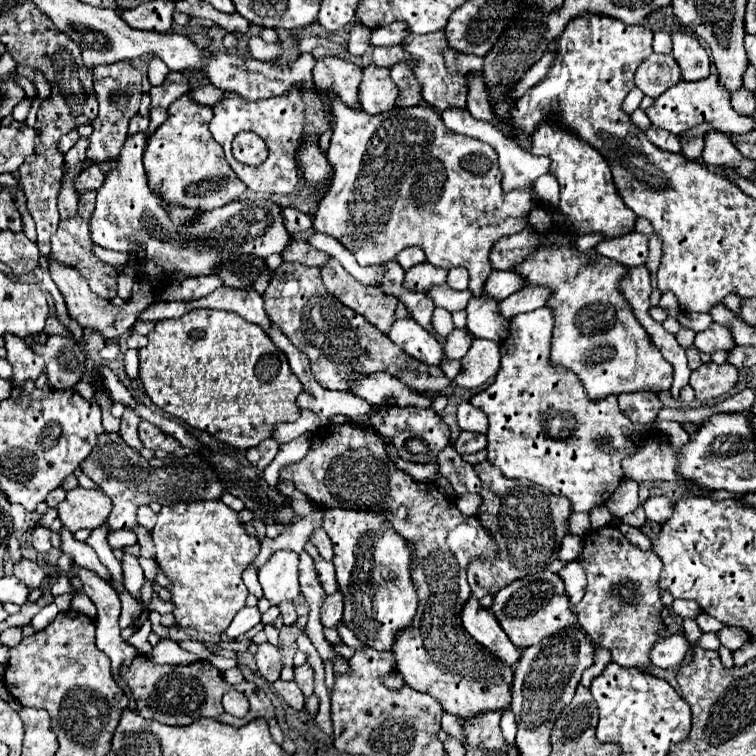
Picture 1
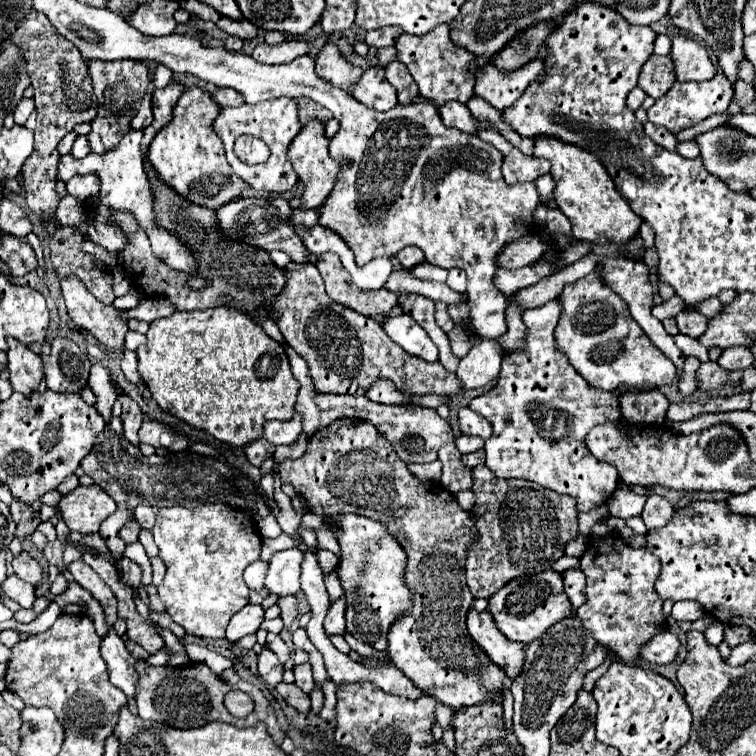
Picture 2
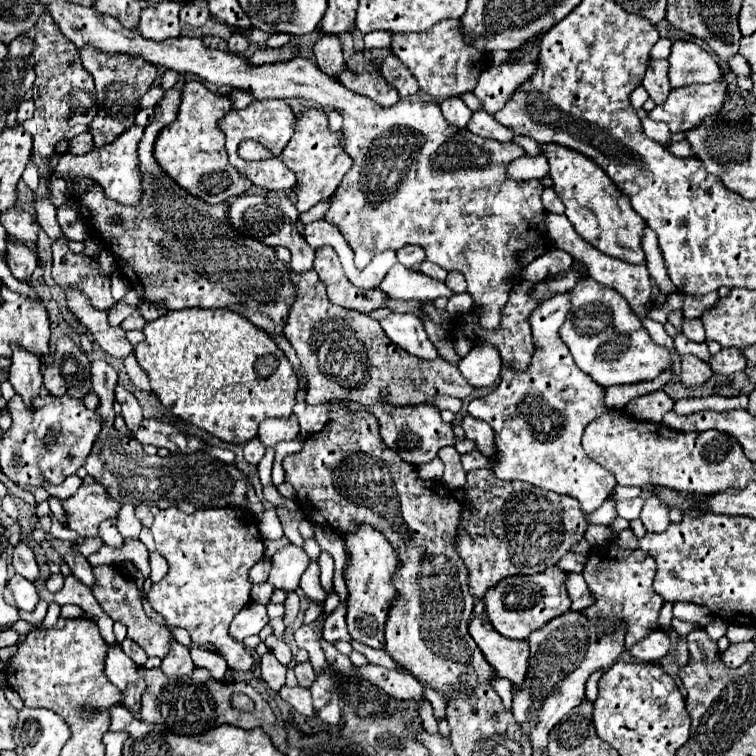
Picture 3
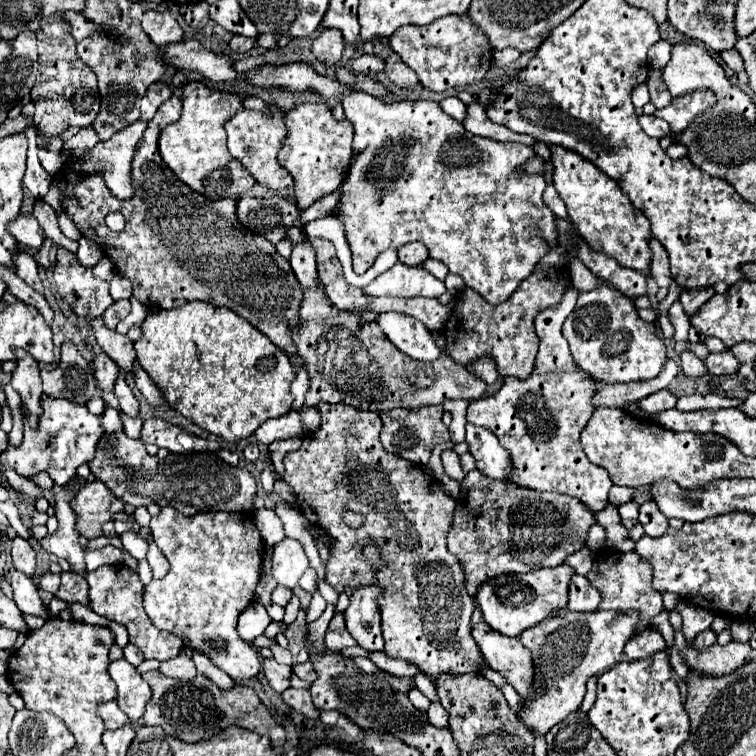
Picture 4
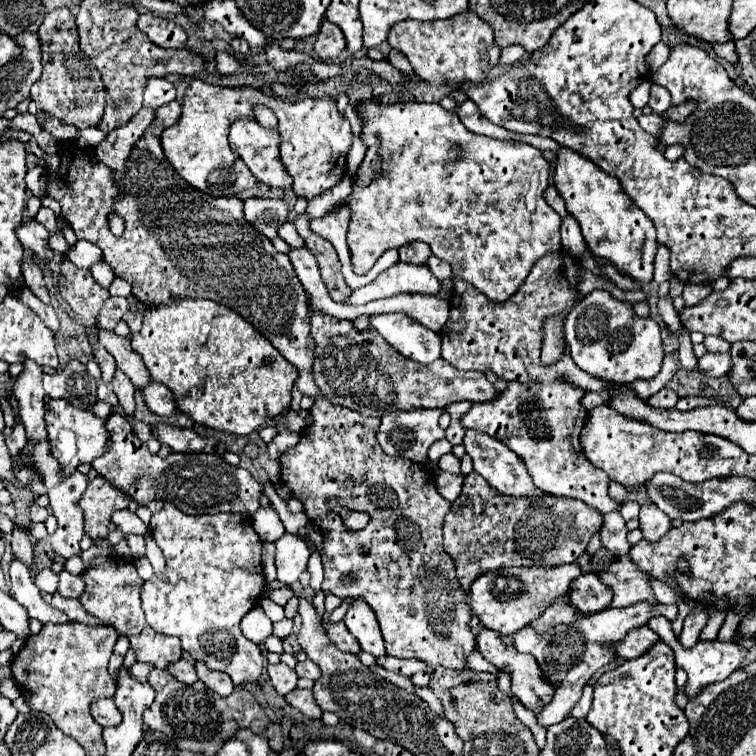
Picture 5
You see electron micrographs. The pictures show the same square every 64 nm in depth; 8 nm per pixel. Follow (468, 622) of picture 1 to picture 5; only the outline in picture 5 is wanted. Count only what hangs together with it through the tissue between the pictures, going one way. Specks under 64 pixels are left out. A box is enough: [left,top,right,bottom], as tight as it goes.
[478,628,554,712]

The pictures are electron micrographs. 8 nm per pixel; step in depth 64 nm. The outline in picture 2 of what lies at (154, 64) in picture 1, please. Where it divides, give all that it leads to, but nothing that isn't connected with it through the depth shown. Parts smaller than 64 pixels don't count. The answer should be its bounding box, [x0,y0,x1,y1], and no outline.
[152,66,174,88]

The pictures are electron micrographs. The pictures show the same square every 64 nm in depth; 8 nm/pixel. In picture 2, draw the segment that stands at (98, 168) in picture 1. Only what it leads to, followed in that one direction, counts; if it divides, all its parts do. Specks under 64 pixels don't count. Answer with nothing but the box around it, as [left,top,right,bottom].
[66,174,100,200]

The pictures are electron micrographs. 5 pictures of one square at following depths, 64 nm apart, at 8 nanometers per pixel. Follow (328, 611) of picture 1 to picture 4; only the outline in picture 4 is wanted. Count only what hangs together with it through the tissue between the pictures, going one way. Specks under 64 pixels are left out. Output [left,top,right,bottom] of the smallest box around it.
[326,614,356,650]

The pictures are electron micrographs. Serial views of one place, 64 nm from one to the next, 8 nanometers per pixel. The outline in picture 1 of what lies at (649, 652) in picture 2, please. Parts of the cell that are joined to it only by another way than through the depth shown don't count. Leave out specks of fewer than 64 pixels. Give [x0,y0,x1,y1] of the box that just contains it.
[650,634,690,668]

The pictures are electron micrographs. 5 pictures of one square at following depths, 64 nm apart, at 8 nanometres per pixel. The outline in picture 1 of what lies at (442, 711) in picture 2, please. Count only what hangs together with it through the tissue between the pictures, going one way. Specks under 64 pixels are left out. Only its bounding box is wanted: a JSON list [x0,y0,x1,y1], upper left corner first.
[442,712,462,742]

